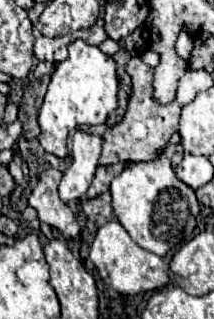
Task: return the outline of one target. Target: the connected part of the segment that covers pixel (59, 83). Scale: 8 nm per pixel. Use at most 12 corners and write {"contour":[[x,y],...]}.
{"contour":[[71,42],[39,110],[43,150],[117,108],[115,60]]}

